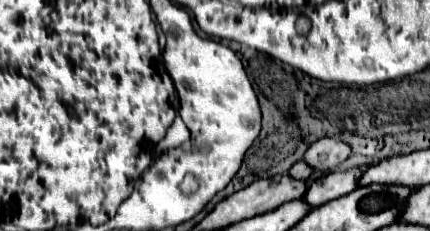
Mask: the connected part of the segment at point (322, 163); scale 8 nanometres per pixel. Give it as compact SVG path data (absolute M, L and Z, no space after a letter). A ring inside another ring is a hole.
M322 138L314 142L308 152L304 154L304 160L314 168L314 172L330 172L338 168L344 160L348 160L352 148L346 142L338 142L334 138Z

